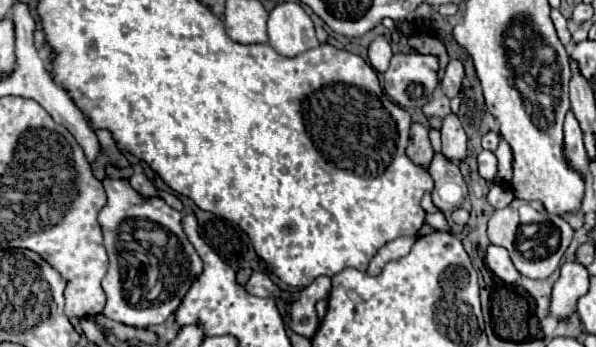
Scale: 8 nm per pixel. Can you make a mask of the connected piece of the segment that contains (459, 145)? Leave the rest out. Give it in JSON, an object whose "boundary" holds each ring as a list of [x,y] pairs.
{"boundary":[[[447,115],[443,117],[443,125],[441,125],[441,143],[443,143],[443,153],[453,159],[453,161],[461,161],[467,153],[467,135],[461,127],[461,121],[457,115]]]}

